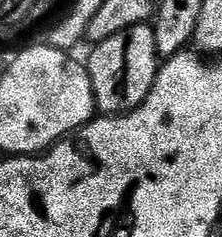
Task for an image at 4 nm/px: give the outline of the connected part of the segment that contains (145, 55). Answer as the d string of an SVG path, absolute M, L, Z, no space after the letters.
M151 24L135 25L118 35L110 35L86 57L86 68L94 91L96 108L104 115L123 115L137 109L146 99L162 58L156 51Z

